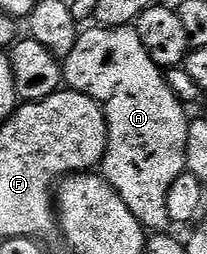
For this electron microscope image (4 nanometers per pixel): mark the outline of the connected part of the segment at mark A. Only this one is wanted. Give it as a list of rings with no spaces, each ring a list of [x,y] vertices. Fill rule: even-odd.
[[[132,24],[123,26],[111,26],[109,28],[92,27],[86,31],[78,32],[77,42],[72,48],[71,53],[63,58],[63,81],[68,88],[75,92],[85,93],[92,101],[96,101],[105,113],[105,122],[107,123],[107,147],[105,148],[105,160],[101,162],[99,169],[103,174],[109,186],[119,195],[119,199],[123,199],[123,203],[127,203],[131,207],[135,207],[135,212],[139,223],[144,225],[149,231],[165,231],[170,228],[171,222],[167,215],[167,191],[171,187],[171,183],[175,183],[175,179],[179,179],[181,173],[186,172],[185,152],[187,151],[187,131],[189,130],[190,114],[187,115],[186,106],[177,98],[175,91],[171,91],[171,87],[167,83],[164,72],[155,63],[155,59],[151,59],[151,55],[147,55],[147,47],[143,47],[143,39],[139,39],[136,28]]]

